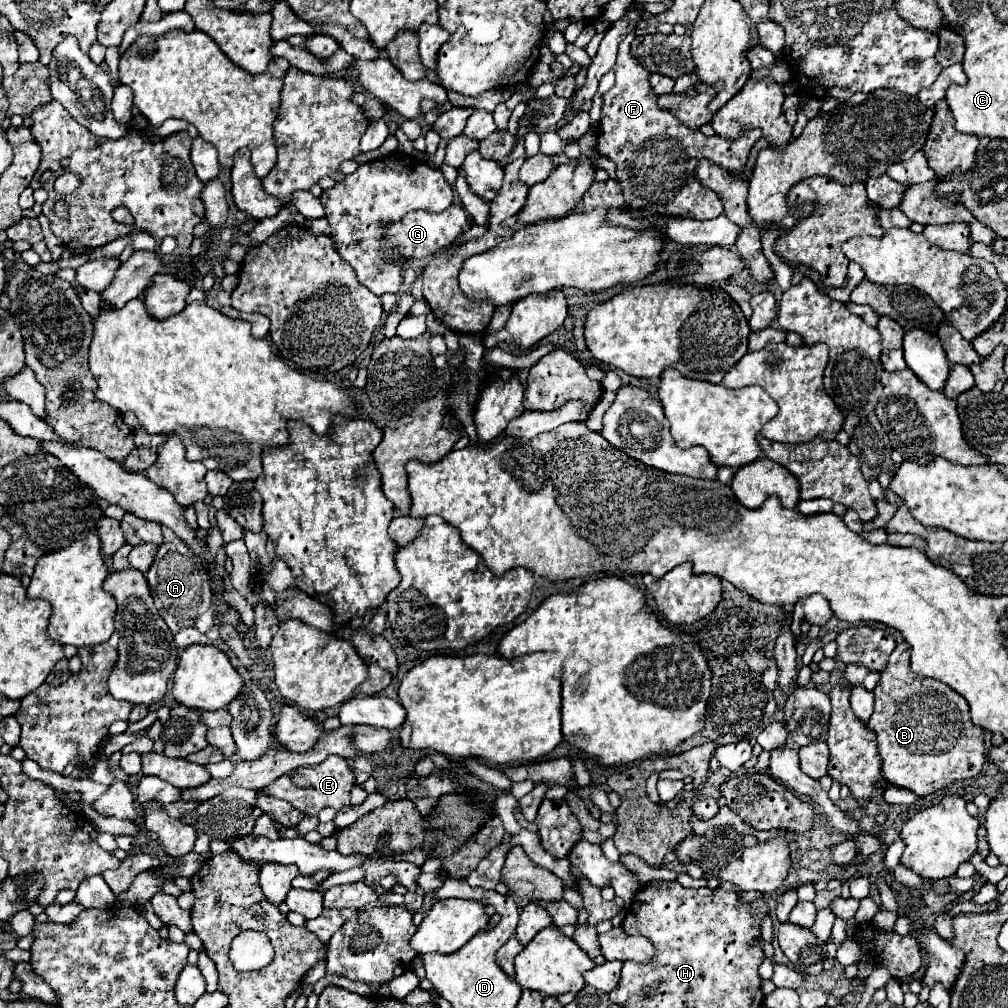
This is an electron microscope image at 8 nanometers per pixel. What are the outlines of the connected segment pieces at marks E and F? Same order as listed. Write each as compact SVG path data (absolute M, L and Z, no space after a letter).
M328 756L324 762L314 764L314 766L300 766L292 772L282 774L276 778L272 784L262 788L264 794L282 798L290 802L294 808L304 812L306 816L318 816L322 808L330 806L334 810L340 810L350 804L350 790L354 786L354 772L348 770L348 762L340 756Z
M632 30L618 46L618 60L614 66L616 72L616 84L602 96L602 120L600 120L600 130L598 130L598 152L606 158L610 158L616 164L616 176L618 182L622 186L624 192L624 202L630 208L636 210L644 210L648 214L660 214L660 216L680 216L680 218L694 218L700 222L712 220L716 216L720 216L724 212L722 200L720 196L702 186L696 176L694 176L694 168L698 164L698 160L706 158L714 164L718 164L722 170L732 170L732 172L740 172L746 166L748 160L748 152L754 146L754 142L762 136L760 128L754 130L746 130L744 134L740 134L740 138L722 138L718 134L714 136L704 136L700 130L692 130L688 126L684 126L682 122L676 120L676 116L672 116L668 110L660 110L656 104L656 94L650 90L650 72L630 54L630 42L636 38L636 32Z

